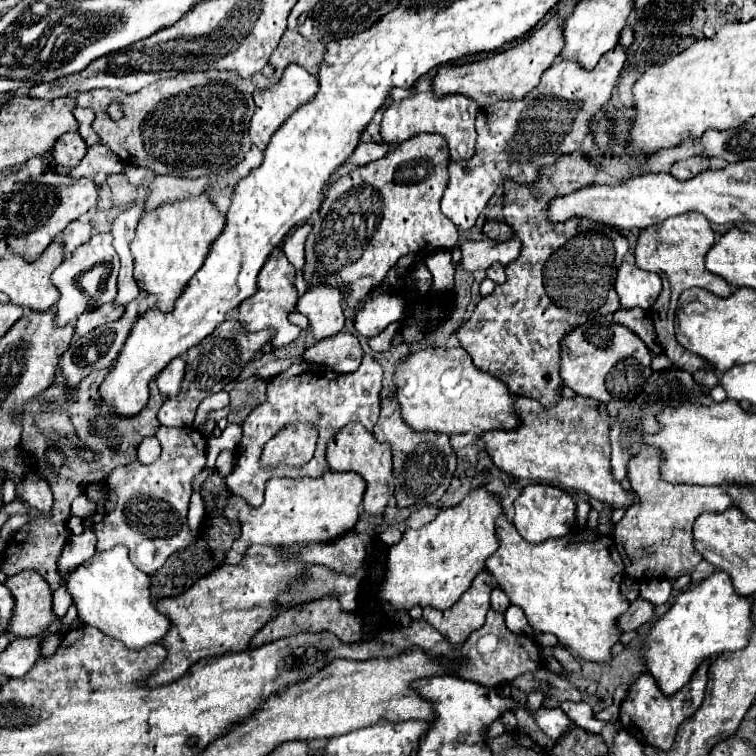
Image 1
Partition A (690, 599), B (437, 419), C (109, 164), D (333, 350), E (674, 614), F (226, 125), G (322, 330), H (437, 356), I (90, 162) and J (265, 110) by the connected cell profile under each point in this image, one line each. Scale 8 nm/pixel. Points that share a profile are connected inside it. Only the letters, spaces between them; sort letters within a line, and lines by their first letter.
A E
B H
C I
D
F
G
J

